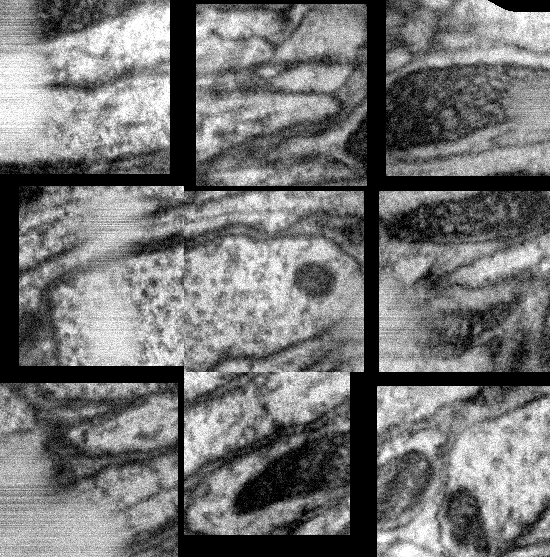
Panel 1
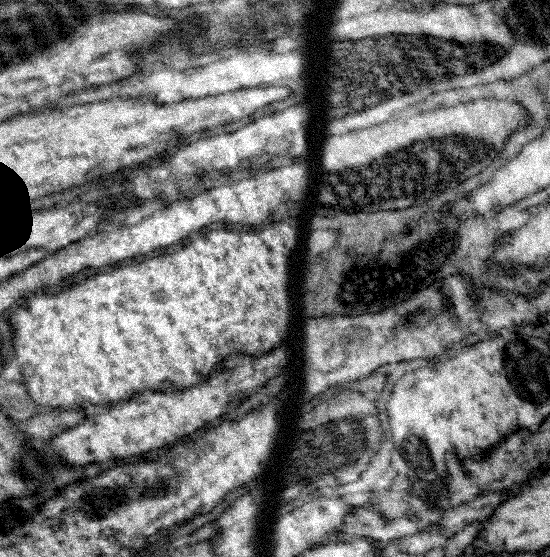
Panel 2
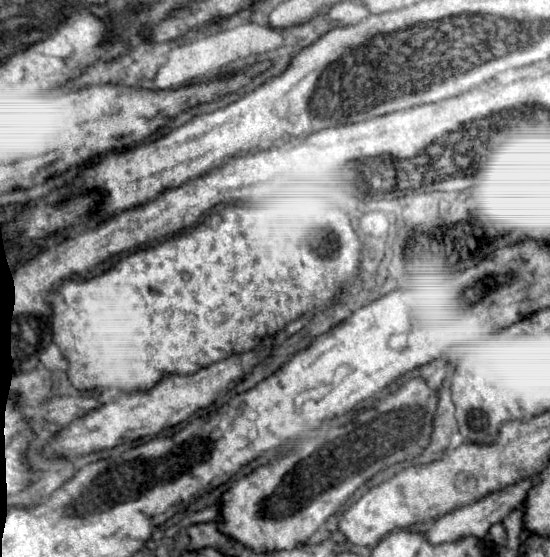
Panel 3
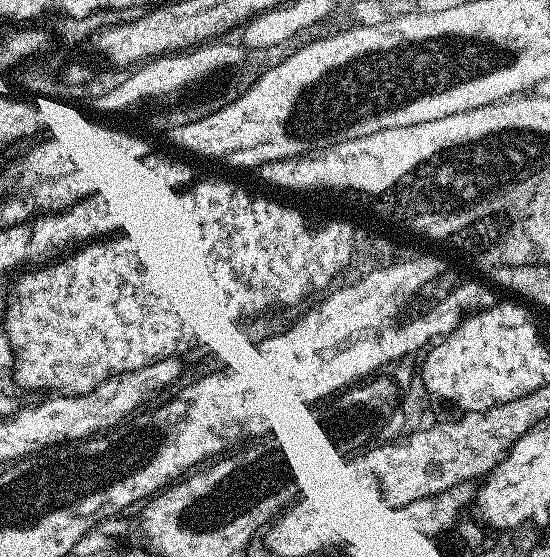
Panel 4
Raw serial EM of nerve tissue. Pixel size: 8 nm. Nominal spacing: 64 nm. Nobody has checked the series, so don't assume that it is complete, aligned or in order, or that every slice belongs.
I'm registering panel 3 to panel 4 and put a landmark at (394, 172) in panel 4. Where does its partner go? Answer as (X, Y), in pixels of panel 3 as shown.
(424, 142)

